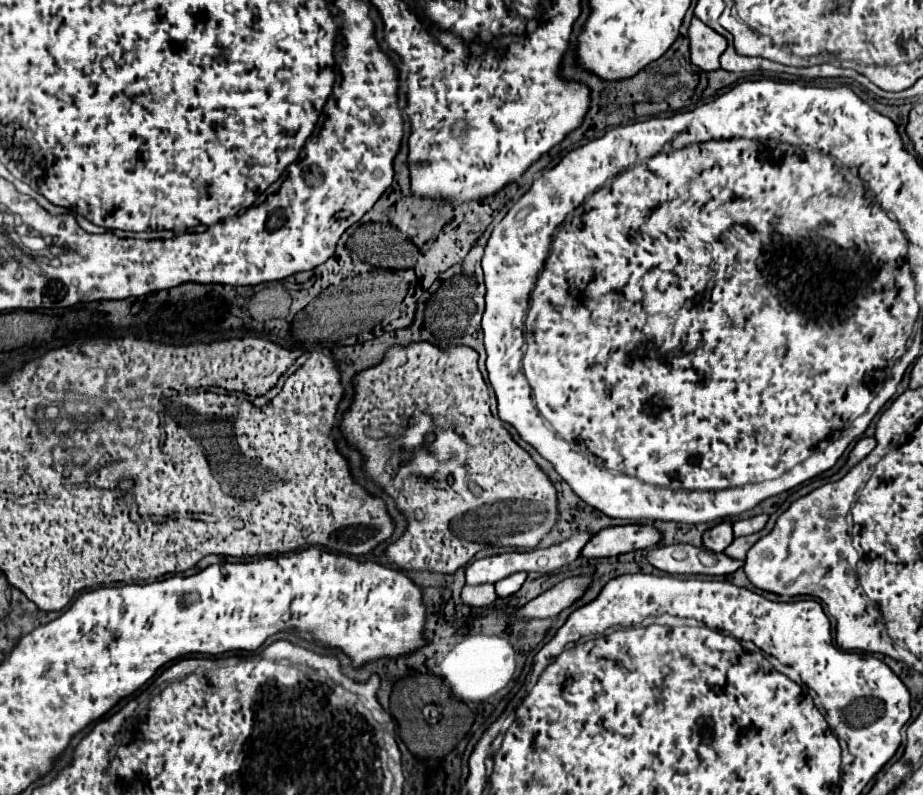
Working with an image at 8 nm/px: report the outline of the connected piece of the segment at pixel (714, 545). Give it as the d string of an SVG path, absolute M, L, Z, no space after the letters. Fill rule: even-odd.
M729 521L717 523L715 527L703 533L703 547L713 553L723 553L731 545L731 541L733 541L733 529Z

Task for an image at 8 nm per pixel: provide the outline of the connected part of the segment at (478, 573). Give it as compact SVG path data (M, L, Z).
M577 533L575 537L571 537L569 541L563 541L559 545L553 545L553 547L547 547L547 549L531 549L531 551L511 551L511 553L501 553L501 555L493 555L493 557L485 557L485 559L479 559L479 561L473 561L469 567L467 567L467 585L483 585L483 583L497 583L513 573L519 573L519 571L525 571L525 573L531 573L531 571L537 571L537 573L553 573L569 563L573 563L583 545L589 541L591 533Z

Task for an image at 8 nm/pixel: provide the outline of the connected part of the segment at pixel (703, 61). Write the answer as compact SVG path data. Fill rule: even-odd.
M693 17L691 21L687 37L689 37L689 49L691 49L691 63L701 67L703 71L719 69L719 55L727 47L725 37L697 17Z

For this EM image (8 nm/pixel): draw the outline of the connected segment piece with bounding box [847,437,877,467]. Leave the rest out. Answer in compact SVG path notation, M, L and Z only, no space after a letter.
M863 437L863 439L859 439L859 441L855 443L855 447L851 449L851 453L849 453L849 459L847 459L849 467L855 465L857 461L861 461L863 457L867 457L867 455L875 449L875 445L877 445L877 441L875 441L873 437Z

